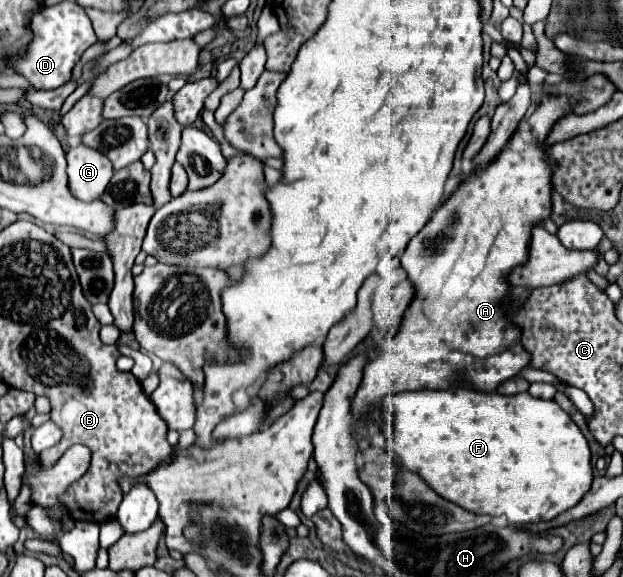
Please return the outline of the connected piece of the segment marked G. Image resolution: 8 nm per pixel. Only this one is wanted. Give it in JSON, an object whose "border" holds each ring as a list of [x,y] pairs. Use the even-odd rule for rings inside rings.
{"border":[[[84,145],[72,147],[66,153],[66,159],[68,159],[68,169],[66,169],[66,173],[68,173],[68,189],[72,191],[72,195],[76,195],[76,199],[86,201],[86,203],[90,203],[92,199],[100,199],[104,189],[110,183],[112,173],[114,173],[110,159],[106,159],[100,151],[94,151],[94,149],[84,147]]]}

